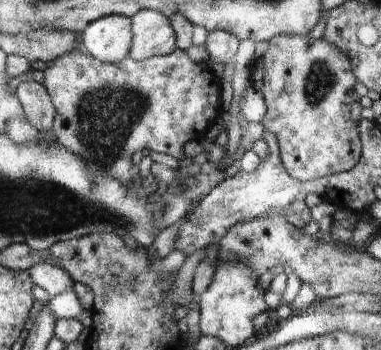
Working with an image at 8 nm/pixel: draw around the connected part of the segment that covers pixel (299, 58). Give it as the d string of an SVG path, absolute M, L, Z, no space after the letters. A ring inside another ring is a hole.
M277 35L269 41L268 51L250 71L250 86L266 101L266 115L262 125L266 133L273 133L280 146L280 157L290 177L298 181L344 173L360 161L362 141L360 123L362 105L354 91L357 83L350 57L320 38L308 40L307 35Z

